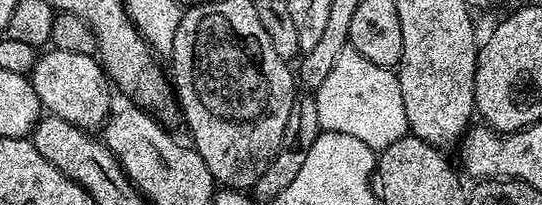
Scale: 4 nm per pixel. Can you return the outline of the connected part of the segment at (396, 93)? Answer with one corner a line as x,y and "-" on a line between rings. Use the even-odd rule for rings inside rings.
345,47
339,54
331,74
315,89
319,106
319,126
322,132
351,134
359,142
367,142
374,153
380,152
391,142
399,142
409,132
407,110
403,110
403,94
399,90
399,78
391,68
380,68
375,62
367,62
363,54

